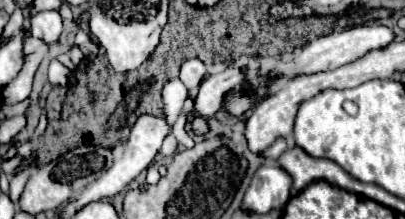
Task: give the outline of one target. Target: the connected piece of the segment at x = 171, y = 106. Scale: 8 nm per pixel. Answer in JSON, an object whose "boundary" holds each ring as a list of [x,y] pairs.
{"boundary":[[[171,79],[163,87],[163,103],[165,103],[165,117],[171,125],[183,111],[183,103],[187,99],[187,87],[179,79]]]}

